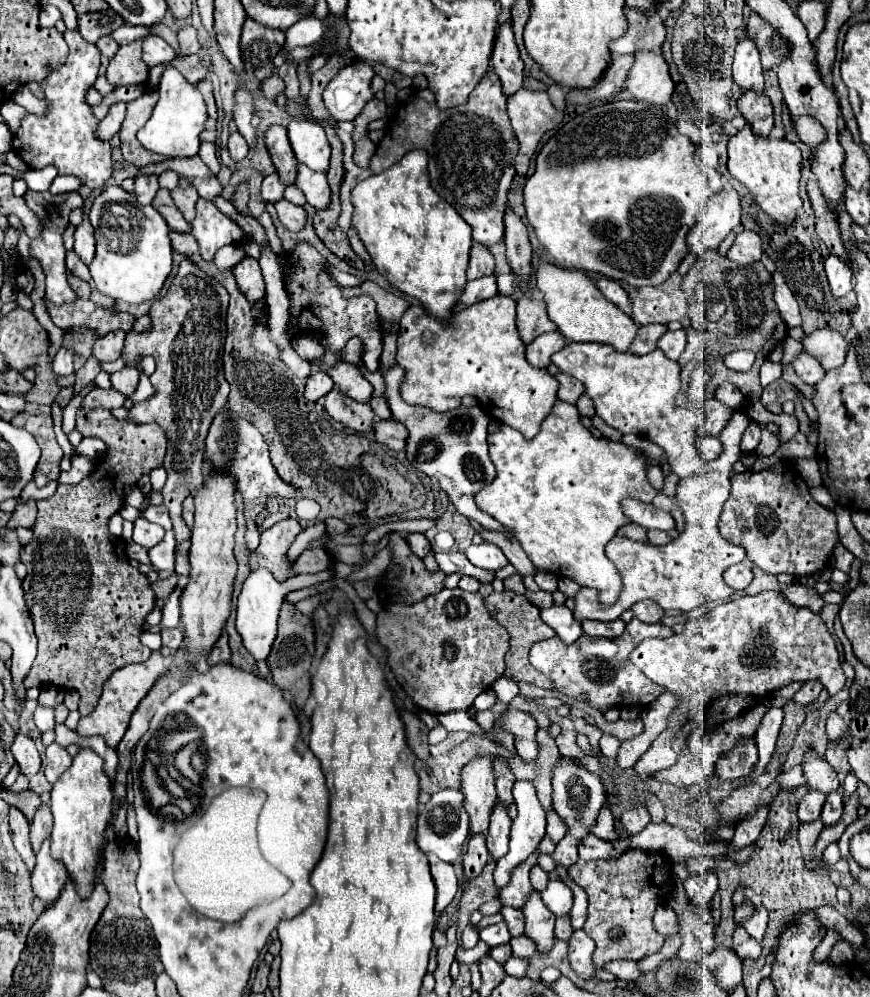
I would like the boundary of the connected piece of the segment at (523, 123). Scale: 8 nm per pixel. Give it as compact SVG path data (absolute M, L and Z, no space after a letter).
M520 88L506 104L510 124L520 142L516 156L516 172L524 176L530 168L530 160L538 148L542 136L562 122L562 112L558 112L546 92L532 92Z

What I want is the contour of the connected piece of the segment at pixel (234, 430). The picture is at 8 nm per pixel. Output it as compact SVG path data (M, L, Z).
M226 406L216 414L216 418L210 426L210 432L206 438L206 460L214 468L236 476L238 490L244 496L244 515L247 523L244 538L247 549L249 552L253 552L260 543L260 533L255 523L256 516L266 506L266 500L274 494L294 498L296 490L288 488L288 484L284 484L280 480L280 476L276 476L276 470L272 468L272 462L268 456L268 446L264 444L260 432L256 432L256 428L252 428L252 424L248 424L246 420L240 420L240 416L232 416Z

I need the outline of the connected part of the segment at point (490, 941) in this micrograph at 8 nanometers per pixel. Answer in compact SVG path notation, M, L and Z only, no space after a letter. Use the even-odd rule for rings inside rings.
M498 922L498 924L492 924L492 926L486 926L480 930L480 938L488 944L488 946L500 946L500 944L506 944L510 942L510 932L506 928L506 922Z

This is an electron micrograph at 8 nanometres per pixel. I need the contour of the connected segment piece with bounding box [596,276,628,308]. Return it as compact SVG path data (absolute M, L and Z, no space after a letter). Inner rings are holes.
M600 278L598 282L596 282L596 286L598 286L598 290L610 300L610 302L614 302L618 308L626 308L628 306L628 294L626 294L626 290L616 282L616 280L610 280L610 278Z

